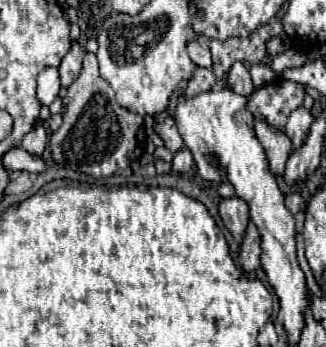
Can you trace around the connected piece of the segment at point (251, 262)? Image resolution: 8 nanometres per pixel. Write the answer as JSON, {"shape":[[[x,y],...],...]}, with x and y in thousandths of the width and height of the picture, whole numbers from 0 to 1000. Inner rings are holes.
{"shape":[[[767,640],[736,709],[736,761],[755,784],[798,772],[798,726],[804,715],[798,715],[798,686],[791,686],[791,657],[779,651],[779,640]]]}

